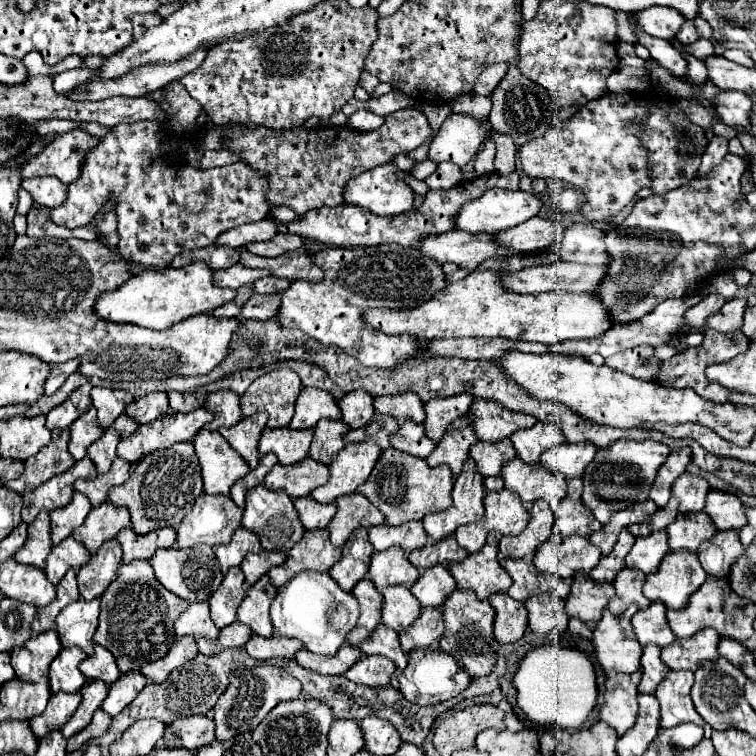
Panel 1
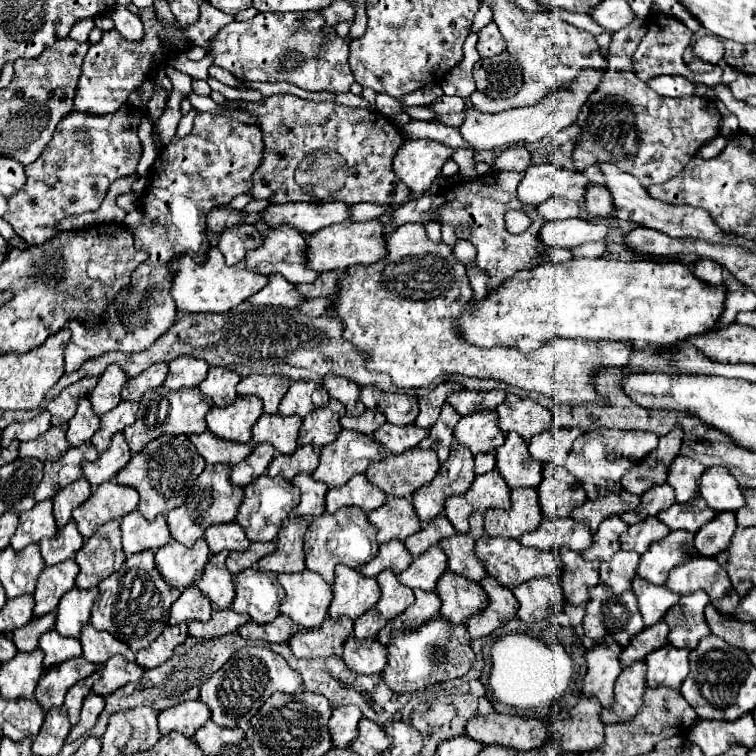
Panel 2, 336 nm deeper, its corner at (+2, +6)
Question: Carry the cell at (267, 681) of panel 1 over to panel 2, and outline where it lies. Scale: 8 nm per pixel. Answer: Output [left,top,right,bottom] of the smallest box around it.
[201,646,301,728]

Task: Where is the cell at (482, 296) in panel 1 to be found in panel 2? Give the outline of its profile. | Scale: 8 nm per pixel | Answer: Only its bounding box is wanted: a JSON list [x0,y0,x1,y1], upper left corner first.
[459,258,723,352]

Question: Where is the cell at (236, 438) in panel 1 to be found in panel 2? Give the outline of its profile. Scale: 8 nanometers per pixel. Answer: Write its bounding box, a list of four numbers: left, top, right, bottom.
[205,396,263,444]

